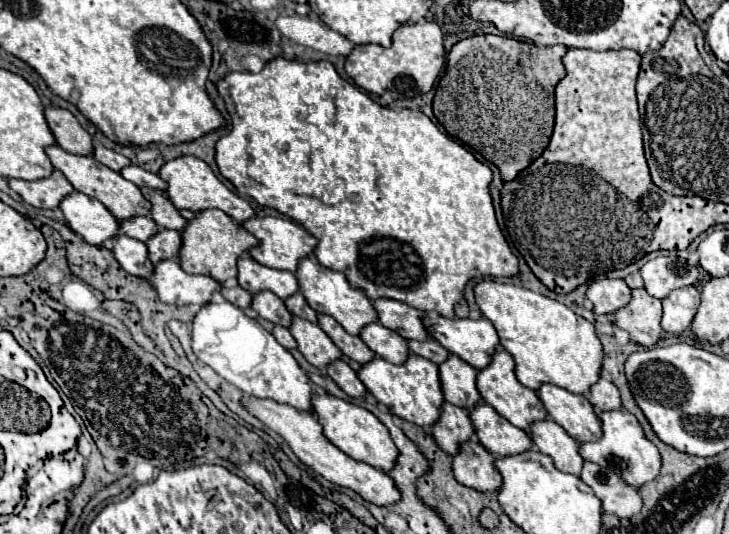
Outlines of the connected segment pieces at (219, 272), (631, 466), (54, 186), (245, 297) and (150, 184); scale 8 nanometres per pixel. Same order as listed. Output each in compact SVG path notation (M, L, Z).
M209 208L197 212L195 218L187 222L187 228L183 228L179 264L189 274L205 274L223 284L225 280L237 276L237 258L255 244L259 244L259 240L251 236L247 230L243 230L225 212L217 208Z
M609 410L609 412L601 412L597 414L599 422L601 422L601 438L597 442L583 442L579 444L579 454L583 460L587 462L595 462L603 468L611 468L615 472L621 474L623 482L639 488L647 482L651 482L661 468L661 456L657 452L657 448L645 438L643 428L639 426L637 418L633 414L629 414L627 410Z
M53 170L53 174L43 180L27 182L27 180L11 178L7 180L7 184L13 192L17 192L27 204L35 208L57 208L59 202L73 192L73 186L59 170Z
M221 286L219 292L221 292L221 296L223 296L227 302L239 306L241 310L245 310L245 308L251 306L251 294L249 294L247 290L243 290L241 286L235 286L235 288L225 288L225 286Z
M129 164L129 166L123 168L123 172L119 172L119 174L121 174L125 180L133 182L135 186L139 186L139 188L147 186L147 188L153 188L153 190L165 190L165 186L167 186L157 174L151 174L151 172L143 170L143 168L135 166L135 164Z

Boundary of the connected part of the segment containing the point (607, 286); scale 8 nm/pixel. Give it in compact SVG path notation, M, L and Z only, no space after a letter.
M595 280L589 284L585 296L593 302L595 314L613 314L631 300L631 290L623 280Z

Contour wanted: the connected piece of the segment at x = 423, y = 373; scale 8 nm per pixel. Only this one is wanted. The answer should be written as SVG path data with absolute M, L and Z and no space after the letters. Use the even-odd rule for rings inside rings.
M409 354L403 364L391 364L379 356L369 360L361 366L357 372L359 380L365 384L365 388L377 398L377 402L385 404L395 416L413 422L417 426L431 426L441 412L443 404L443 392L439 382L439 368L431 360L423 360L423 356Z

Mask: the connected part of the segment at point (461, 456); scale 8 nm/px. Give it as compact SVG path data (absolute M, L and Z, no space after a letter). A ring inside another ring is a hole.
M471 436L453 456L453 474L467 488L495 494L501 486L501 476L495 470L493 460L495 458L479 444L477 436Z

